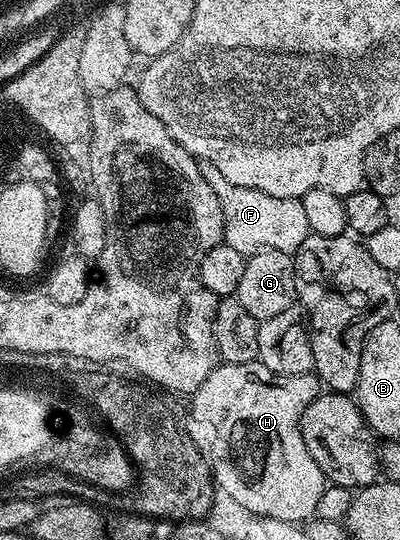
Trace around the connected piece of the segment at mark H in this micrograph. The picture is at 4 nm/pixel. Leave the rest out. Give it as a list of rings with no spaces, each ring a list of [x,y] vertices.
[[[222,362],[215,366],[212,376],[208,376],[208,380],[204,380],[204,384],[200,384],[200,388],[192,395],[194,402],[190,406],[190,410],[194,413],[194,418],[202,426],[210,429],[210,454],[208,450],[208,461],[212,471],[212,477],[217,488],[223,489],[232,496],[237,503],[242,504],[250,513],[258,515],[260,519],[271,518],[272,520],[282,520],[292,523],[302,524],[307,520],[315,517],[318,505],[320,504],[320,496],[326,491],[328,479],[322,473],[322,468],[316,464],[316,460],[312,460],[312,452],[308,452],[308,448],[304,444],[304,436],[302,435],[302,413],[304,408],[308,408],[308,404],[312,404],[312,400],[316,400],[320,393],[320,383],[318,375],[311,372],[308,374],[297,374],[296,376],[284,376],[272,372],[272,368],[264,368],[262,362],[249,362],[248,364],[232,364],[231,362]]]

